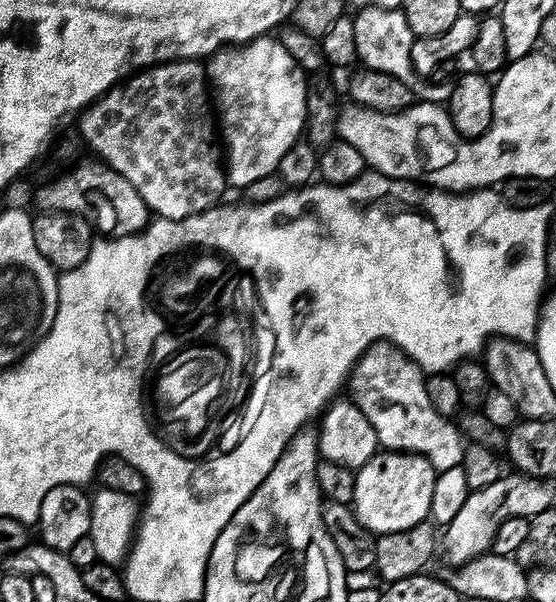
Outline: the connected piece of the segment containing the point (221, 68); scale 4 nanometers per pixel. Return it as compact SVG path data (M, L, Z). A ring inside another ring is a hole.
M269 35L260 36L256 40L251 40L249 44L240 44L237 46L227 46L221 48L219 52L215 52L213 56L205 61L206 66L206 82L209 91L212 93L212 104L216 109L216 124L220 129L220 140L224 145L224 167L226 169L226 178L231 189L238 188L244 190L252 182L256 182L256 178L264 178L265 176L273 176L277 173L280 158L284 158L284 154L288 154L288 150L294 144L297 144L303 135L306 126L306 87L308 83L307 73L302 71L299 64L292 58L292 54L288 54L288 50L284 50L284 46L276 38Z

